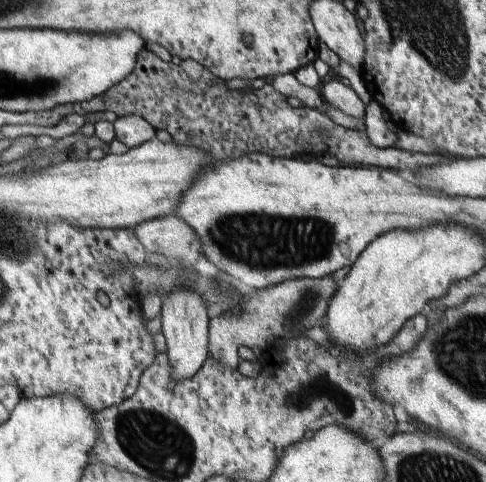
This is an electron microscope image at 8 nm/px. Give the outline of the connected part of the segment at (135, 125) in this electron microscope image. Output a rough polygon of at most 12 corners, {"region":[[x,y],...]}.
{"region":[[142,115],[118,117],[116,138],[130,149],[152,140],[156,129]]}

